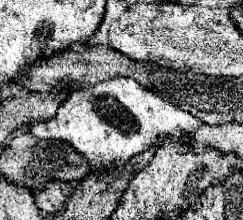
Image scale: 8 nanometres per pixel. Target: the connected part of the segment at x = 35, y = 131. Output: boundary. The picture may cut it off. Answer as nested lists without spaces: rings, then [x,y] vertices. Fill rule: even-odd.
[[[116,77],[86,89],[74,89],[58,107],[54,119],[32,123],[30,133],[38,139],[50,137],[74,145],[74,149],[90,161],[92,169],[100,173],[106,167],[124,165],[132,155],[160,143],[158,137],[176,139],[184,133],[196,131],[196,127],[200,127],[200,121],[190,113],[170,105],[150,89],[138,85],[134,79]]]

